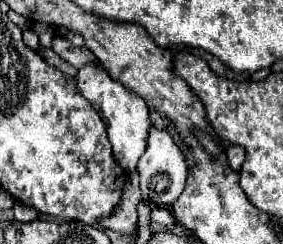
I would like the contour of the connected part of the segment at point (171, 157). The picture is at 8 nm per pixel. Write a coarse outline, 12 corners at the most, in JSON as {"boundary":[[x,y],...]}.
{"boundary":[[156,128],[138,162],[142,198],[170,206],[188,178],[186,158]]}

